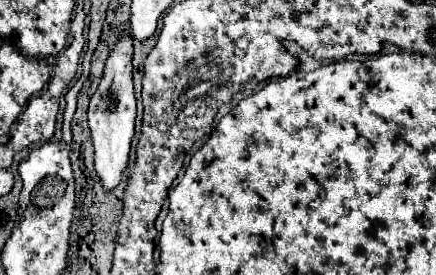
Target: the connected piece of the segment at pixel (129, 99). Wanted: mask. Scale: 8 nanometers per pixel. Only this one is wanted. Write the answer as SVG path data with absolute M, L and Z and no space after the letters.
M126 30L118 38L116 46L112 48L106 60L100 86L90 98L90 108L88 108L88 124L92 130L92 142L94 142L94 154L96 154L96 172L106 190L114 190L120 184L122 172L128 166L130 142L134 136L136 98L132 88L132 52L134 52L134 40L130 36L130 30Z

